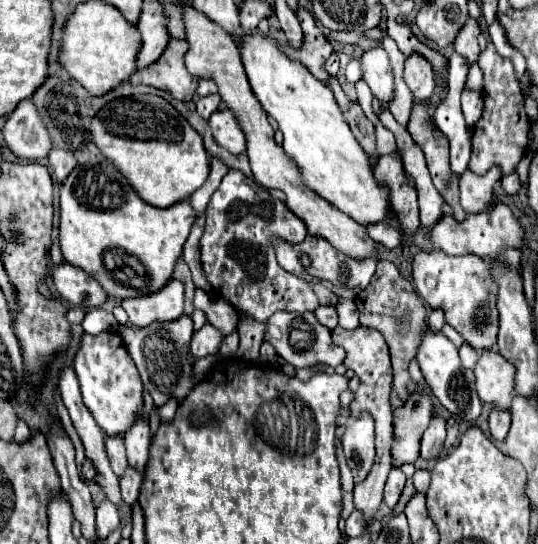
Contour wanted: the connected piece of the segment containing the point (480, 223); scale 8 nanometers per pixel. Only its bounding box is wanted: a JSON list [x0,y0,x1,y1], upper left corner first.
[428,200,522,258]

